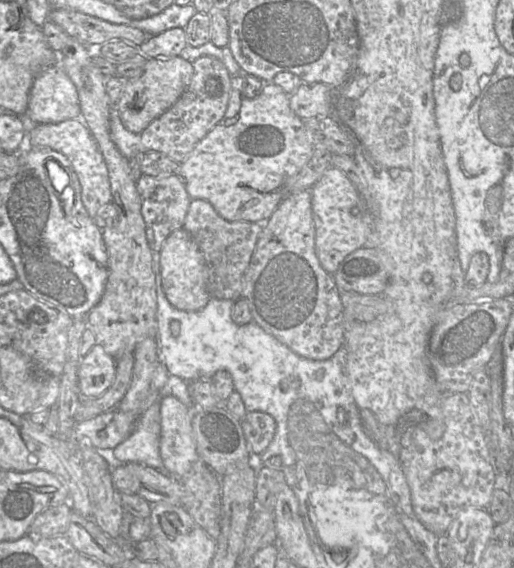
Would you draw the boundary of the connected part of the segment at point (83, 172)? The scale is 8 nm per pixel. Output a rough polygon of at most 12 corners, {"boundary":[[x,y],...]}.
{"boundary":[[82,119],[27,128],[31,147],[67,157],[92,219],[113,197],[106,162]]}

